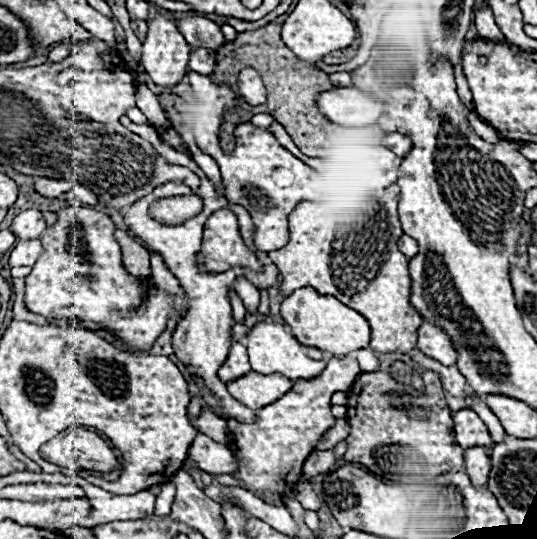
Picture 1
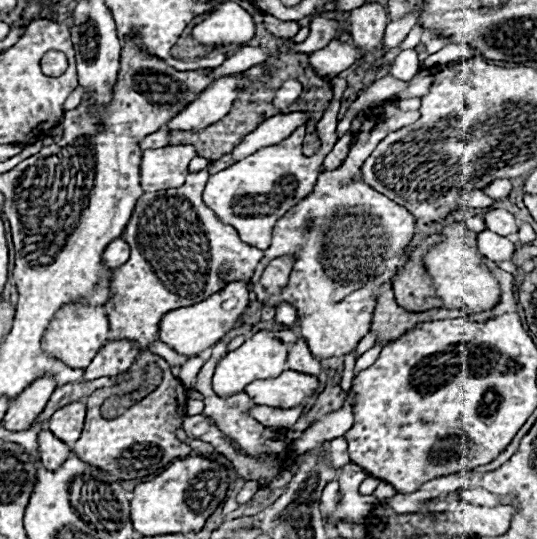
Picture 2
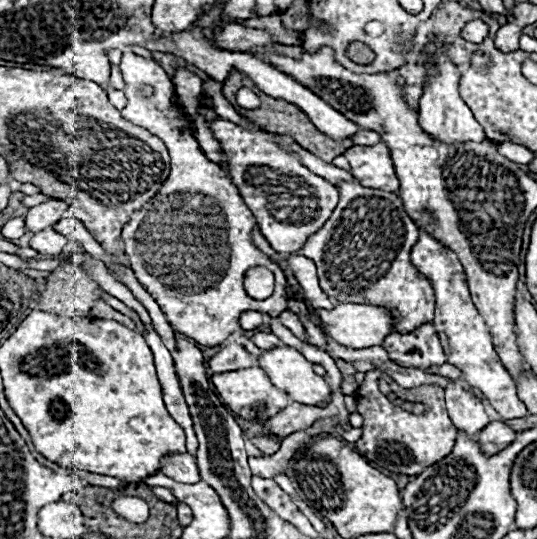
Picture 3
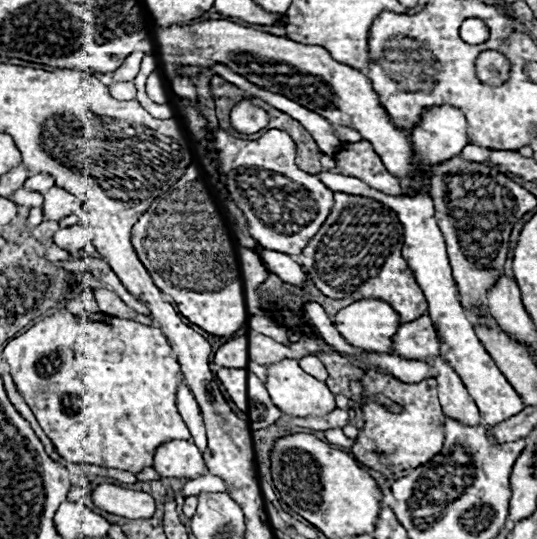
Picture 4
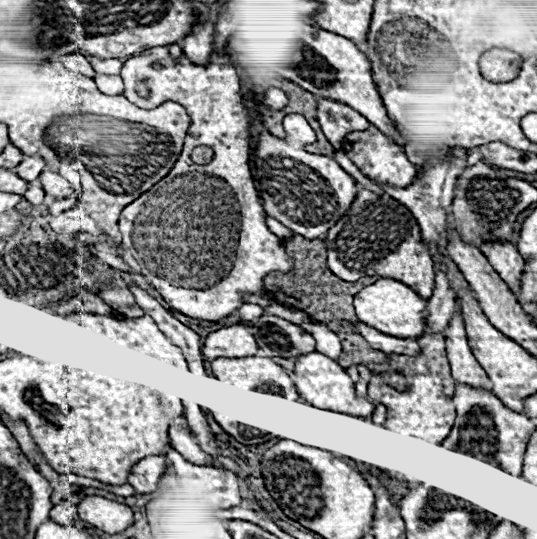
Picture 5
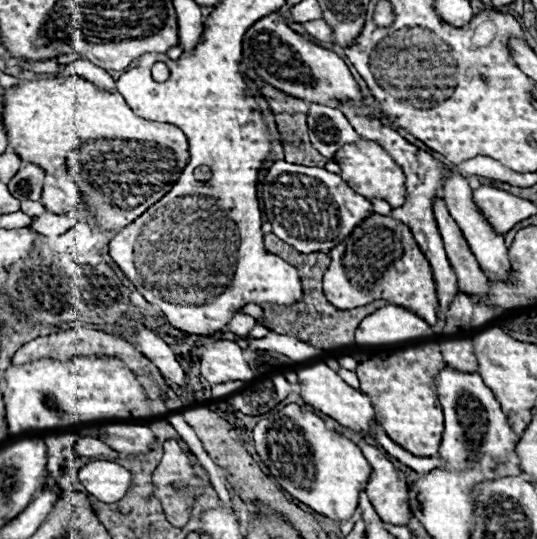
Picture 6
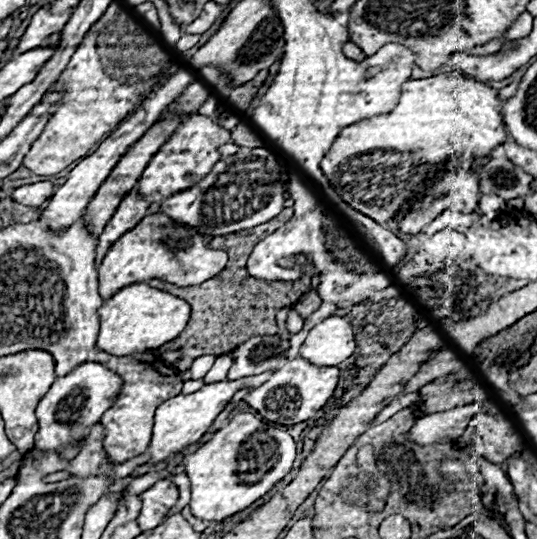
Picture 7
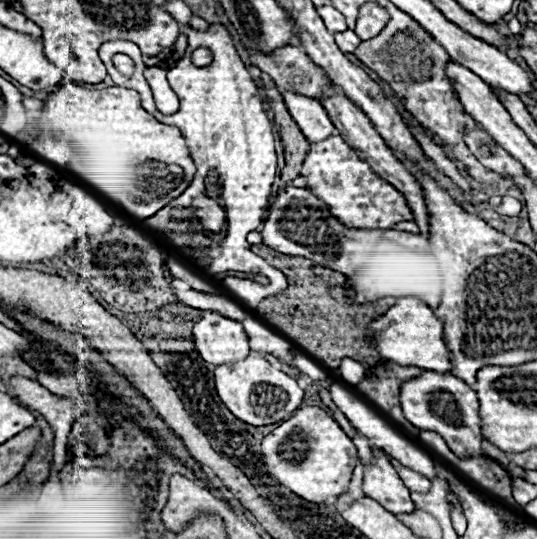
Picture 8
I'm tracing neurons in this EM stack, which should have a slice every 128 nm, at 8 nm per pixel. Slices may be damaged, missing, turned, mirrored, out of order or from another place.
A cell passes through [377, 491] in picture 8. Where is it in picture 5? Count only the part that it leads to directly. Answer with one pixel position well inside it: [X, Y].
[389, 529]

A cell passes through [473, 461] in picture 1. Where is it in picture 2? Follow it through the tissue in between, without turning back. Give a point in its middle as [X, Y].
[52, 453]

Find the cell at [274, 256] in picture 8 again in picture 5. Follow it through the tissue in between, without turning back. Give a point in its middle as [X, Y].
[311, 286]

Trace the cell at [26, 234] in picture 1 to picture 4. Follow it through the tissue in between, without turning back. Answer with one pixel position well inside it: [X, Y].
[59, 204]

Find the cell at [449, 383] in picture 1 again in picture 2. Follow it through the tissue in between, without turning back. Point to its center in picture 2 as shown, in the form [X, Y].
[116, 357]

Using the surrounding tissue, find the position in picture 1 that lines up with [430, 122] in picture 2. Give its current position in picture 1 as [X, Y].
[106, 122]

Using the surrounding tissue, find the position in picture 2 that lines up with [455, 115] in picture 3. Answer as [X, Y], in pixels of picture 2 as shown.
[81, 115]

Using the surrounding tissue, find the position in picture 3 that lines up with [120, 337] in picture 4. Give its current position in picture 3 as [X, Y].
[108, 340]

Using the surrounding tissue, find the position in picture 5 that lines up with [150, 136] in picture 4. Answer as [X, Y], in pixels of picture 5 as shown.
[137, 130]

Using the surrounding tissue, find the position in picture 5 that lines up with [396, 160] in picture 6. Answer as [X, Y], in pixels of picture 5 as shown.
[396, 147]

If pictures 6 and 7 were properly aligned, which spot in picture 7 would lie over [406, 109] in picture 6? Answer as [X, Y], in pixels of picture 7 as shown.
[145, 87]

